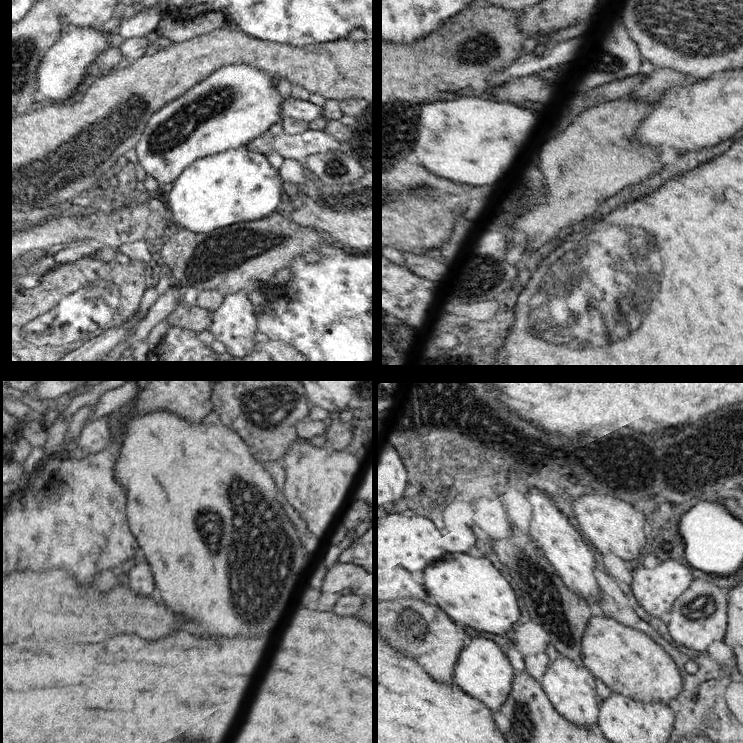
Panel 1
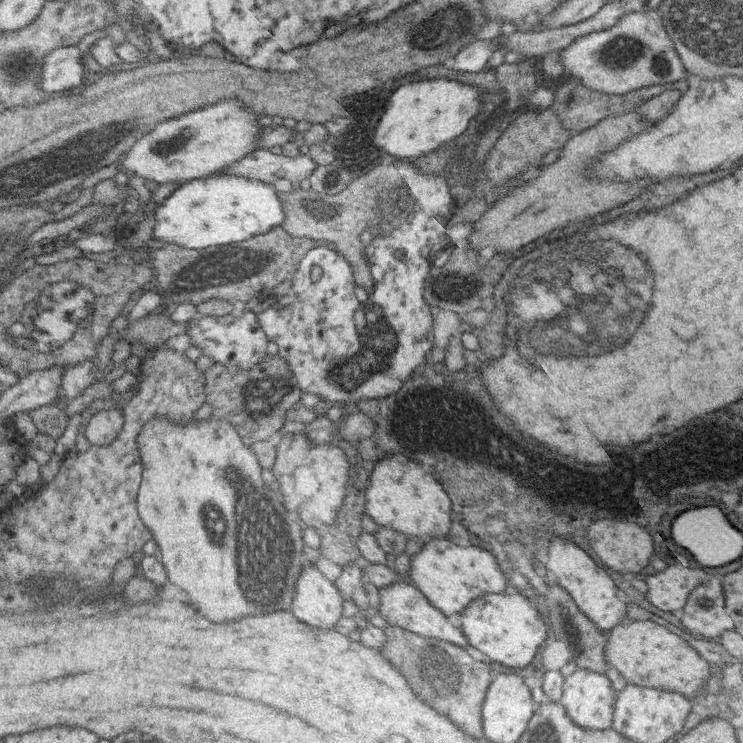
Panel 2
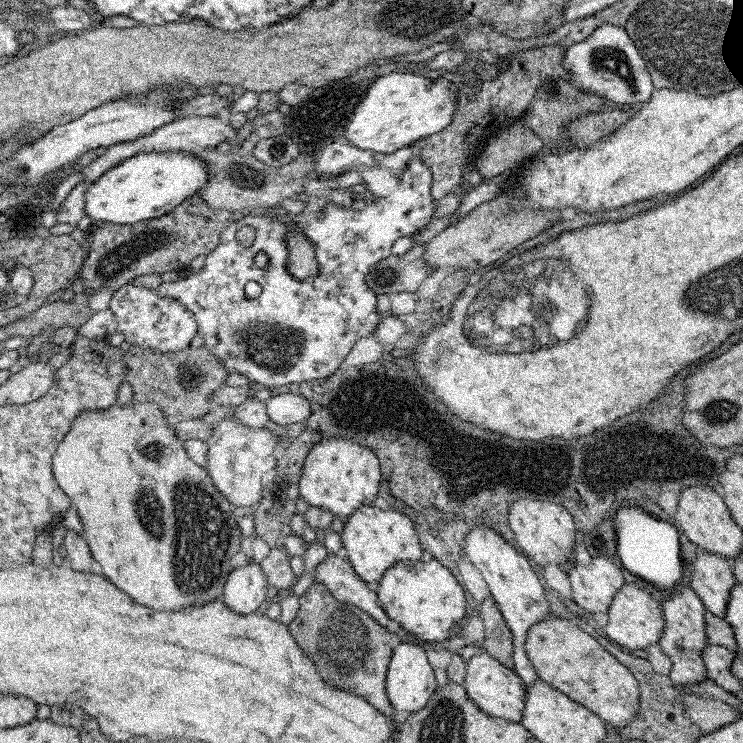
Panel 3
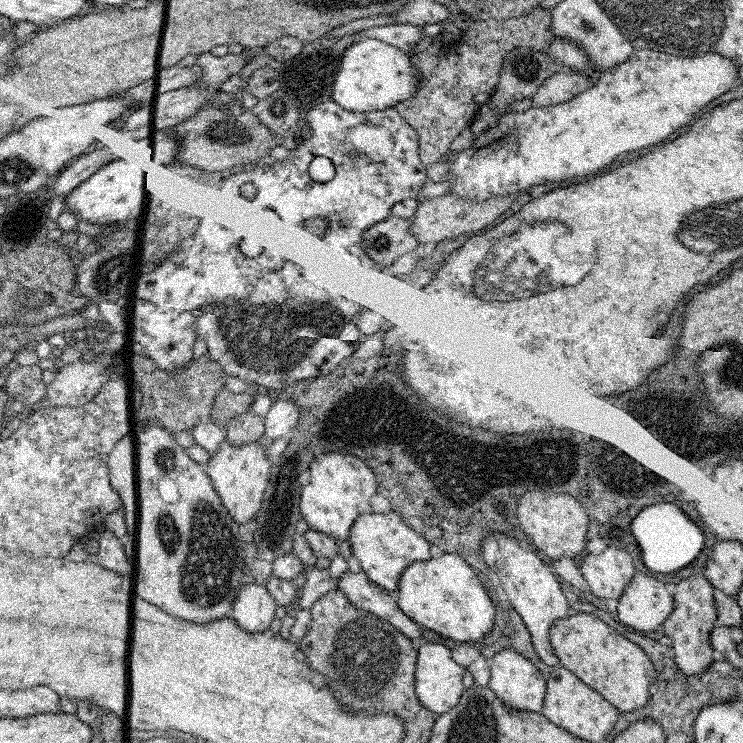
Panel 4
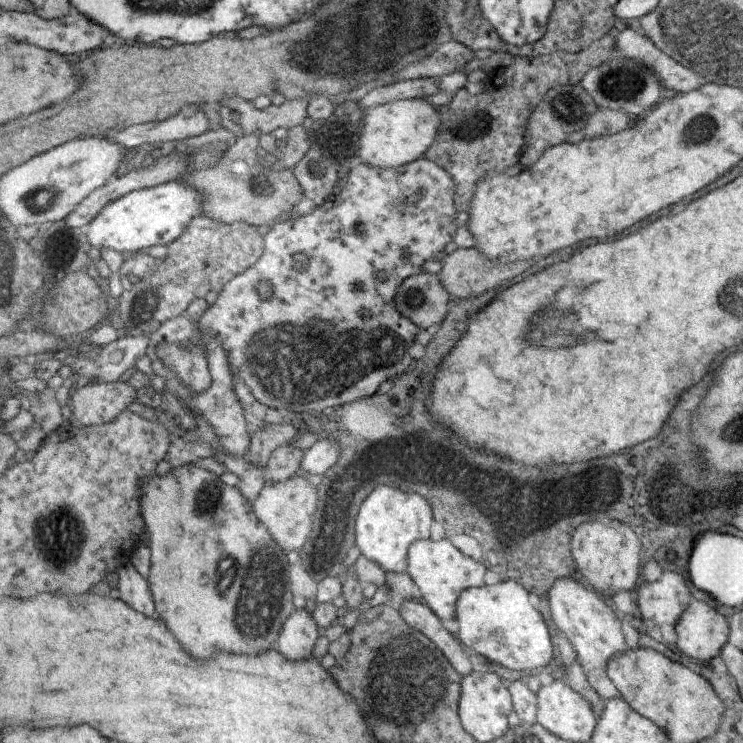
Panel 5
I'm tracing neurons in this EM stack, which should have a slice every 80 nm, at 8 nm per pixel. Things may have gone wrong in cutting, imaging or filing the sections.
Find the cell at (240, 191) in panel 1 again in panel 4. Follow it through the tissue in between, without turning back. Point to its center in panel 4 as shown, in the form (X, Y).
(135, 187)

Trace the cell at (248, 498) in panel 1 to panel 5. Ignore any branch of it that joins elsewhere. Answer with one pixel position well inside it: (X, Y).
(221, 580)

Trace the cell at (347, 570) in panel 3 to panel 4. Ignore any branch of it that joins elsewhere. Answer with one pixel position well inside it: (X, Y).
(359, 588)

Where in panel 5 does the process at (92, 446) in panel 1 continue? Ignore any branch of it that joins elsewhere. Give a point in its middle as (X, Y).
(100, 403)

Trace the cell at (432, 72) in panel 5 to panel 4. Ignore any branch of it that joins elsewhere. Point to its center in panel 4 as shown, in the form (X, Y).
(420, 12)

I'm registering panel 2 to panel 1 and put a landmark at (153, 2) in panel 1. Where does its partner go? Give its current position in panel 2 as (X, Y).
(159, 15)

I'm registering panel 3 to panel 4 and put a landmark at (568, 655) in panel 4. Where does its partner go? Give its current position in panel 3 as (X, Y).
(551, 671)

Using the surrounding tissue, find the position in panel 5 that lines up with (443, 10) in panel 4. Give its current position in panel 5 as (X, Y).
(486, 52)

